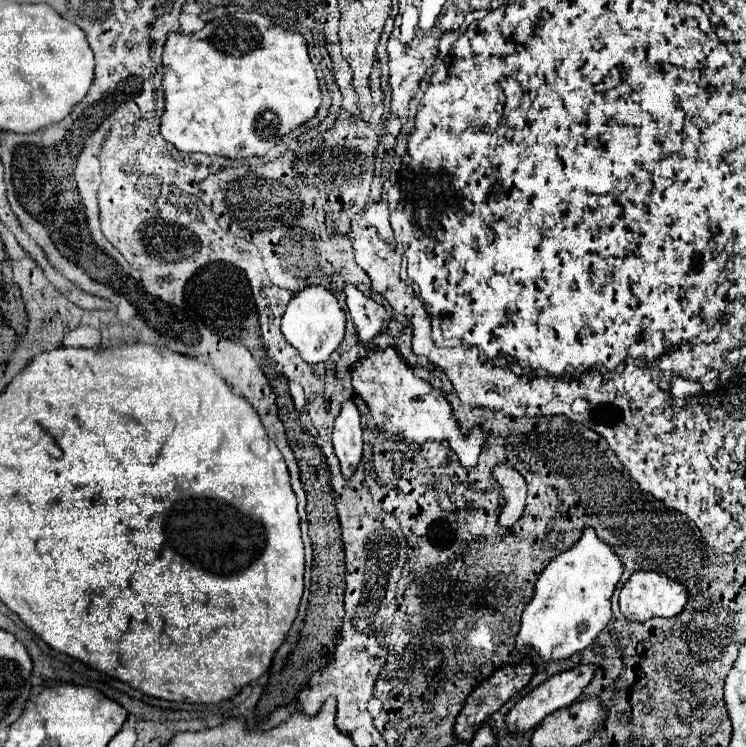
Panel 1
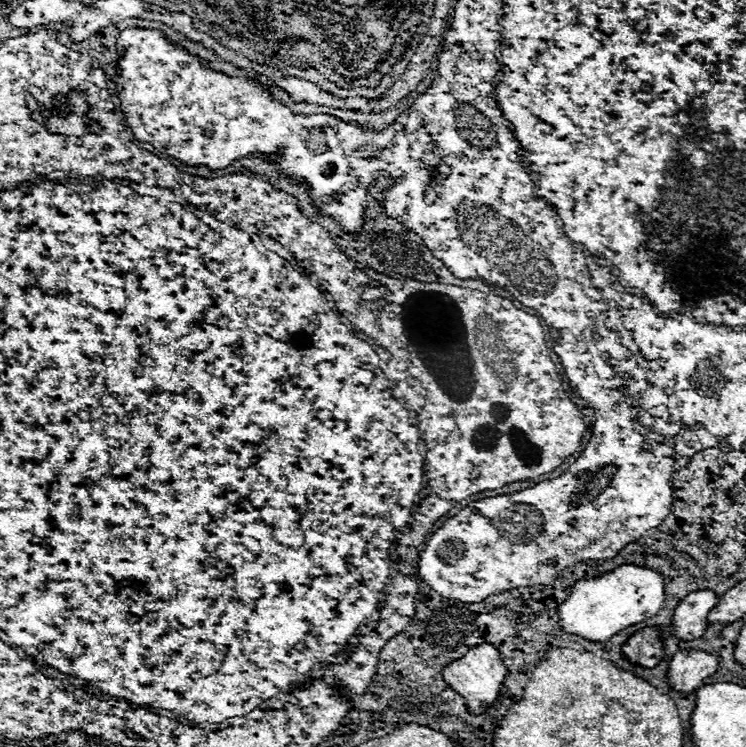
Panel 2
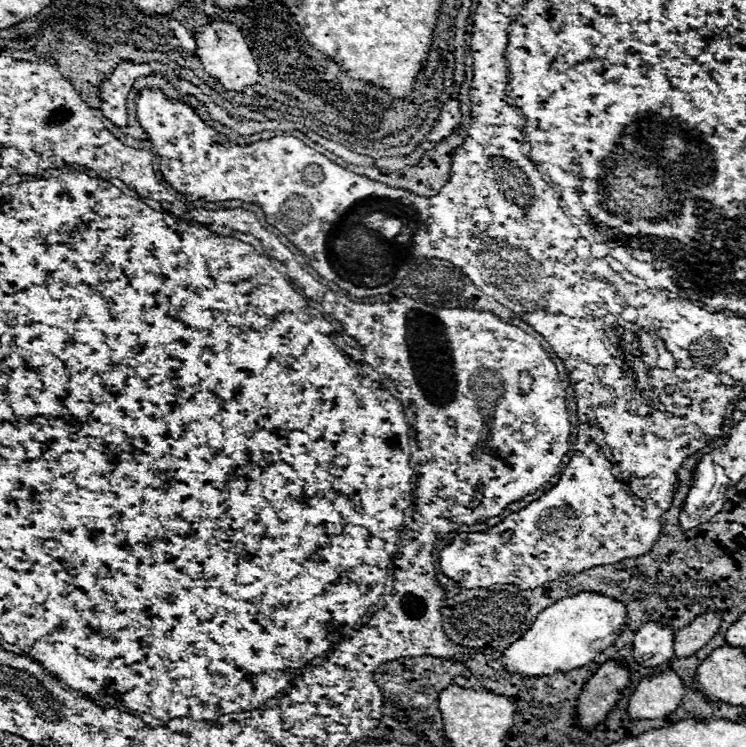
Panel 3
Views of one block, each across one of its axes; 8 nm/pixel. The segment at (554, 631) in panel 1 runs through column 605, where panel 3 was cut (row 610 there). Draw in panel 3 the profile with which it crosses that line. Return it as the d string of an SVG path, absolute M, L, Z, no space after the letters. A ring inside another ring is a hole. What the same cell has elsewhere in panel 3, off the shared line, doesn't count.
M580 592L576 596L560 598L556 604L538 612L532 628L516 642L512 642L502 662L508 672L528 676L552 674L556 670L574 670L592 662L604 648L616 640L616 632L628 620L628 610L620 600L612 600L598 592Z

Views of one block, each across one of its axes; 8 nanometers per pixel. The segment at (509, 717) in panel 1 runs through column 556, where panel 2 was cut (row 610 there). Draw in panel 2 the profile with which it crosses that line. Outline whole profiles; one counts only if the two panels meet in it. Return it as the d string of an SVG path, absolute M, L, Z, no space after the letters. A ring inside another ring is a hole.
M698 590L690 592L686 598L680 600L672 614L670 632L680 640L696 640L708 628L706 616L712 606L718 602L718 596L712 590Z

